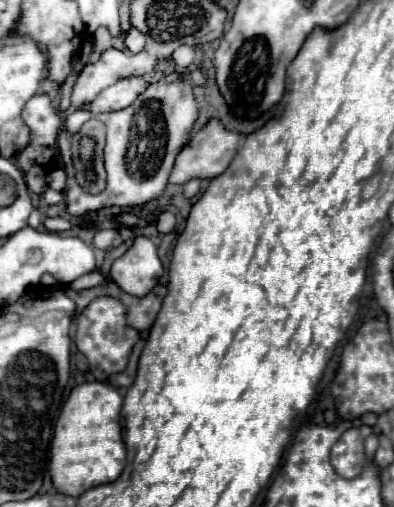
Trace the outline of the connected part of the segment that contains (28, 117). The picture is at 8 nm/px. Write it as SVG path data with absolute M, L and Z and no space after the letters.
M36 95L32 97L22 111L22 119L30 129L30 143L28 147L16 157L16 165L24 171L26 177L26 185L32 193L40 195L46 187L46 173L52 169L52 159L54 159L54 151L56 151L56 137L58 131L62 127L62 119L60 113L56 111L56 107L50 103L48 95Z

